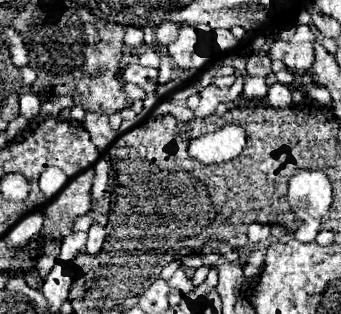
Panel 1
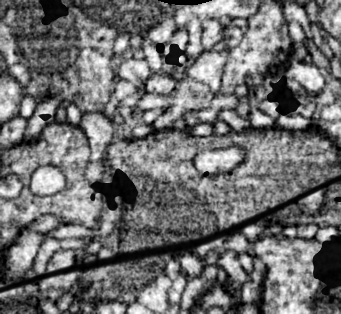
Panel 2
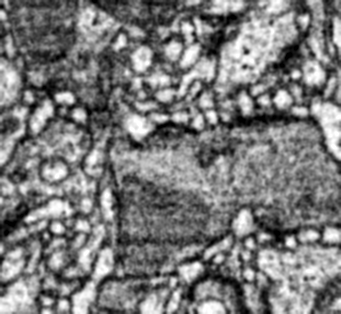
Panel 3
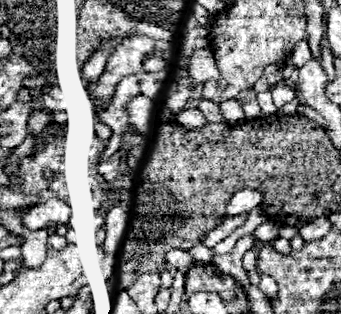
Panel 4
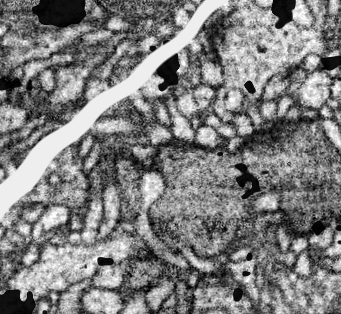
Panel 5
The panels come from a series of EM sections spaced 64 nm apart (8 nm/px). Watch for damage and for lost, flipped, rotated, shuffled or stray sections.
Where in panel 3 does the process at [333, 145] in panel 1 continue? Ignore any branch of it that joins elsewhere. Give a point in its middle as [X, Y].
[171, 208]

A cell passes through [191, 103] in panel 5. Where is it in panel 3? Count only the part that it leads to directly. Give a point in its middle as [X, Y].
[167, 97]

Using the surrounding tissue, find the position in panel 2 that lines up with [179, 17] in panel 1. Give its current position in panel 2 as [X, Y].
[171, 15]

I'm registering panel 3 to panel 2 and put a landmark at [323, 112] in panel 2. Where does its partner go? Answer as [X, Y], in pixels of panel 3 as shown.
[317, 100]

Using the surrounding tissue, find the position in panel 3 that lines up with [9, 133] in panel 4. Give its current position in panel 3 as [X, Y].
[15, 129]

